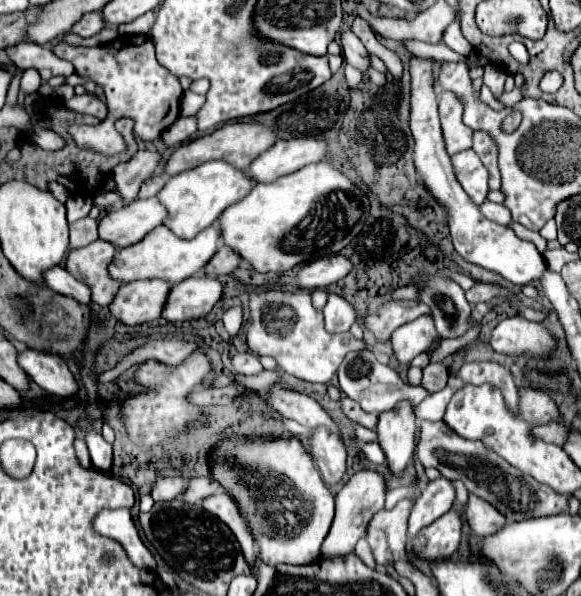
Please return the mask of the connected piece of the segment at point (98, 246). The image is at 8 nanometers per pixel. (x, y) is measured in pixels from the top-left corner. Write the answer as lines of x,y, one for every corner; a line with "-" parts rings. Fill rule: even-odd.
95,240
85,248
73,248
67,252
65,268
79,282
89,286
93,304
109,306
109,302
113,300
121,286
107,274
107,266
113,260
115,252
117,248
103,240

